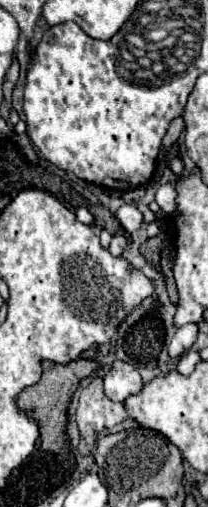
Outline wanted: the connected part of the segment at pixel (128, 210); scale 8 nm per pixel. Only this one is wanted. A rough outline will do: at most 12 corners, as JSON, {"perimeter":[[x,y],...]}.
{"perimeter":[[122,205],[116,219],[128,233],[142,227],[142,213],[136,205]]}

